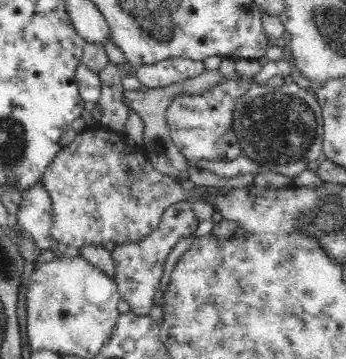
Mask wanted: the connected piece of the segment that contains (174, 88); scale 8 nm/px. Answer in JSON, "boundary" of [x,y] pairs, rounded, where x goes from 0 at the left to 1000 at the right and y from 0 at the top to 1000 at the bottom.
{"boundary":[[[630,192],[592,195],[572,212],[529,223],[517,231],[494,234],[474,245],[428,245],[410,240],[402,251],[358,251],[355,270],[376,284],[373,301],[402,318],[422,370],[413,379],[410,415],[425,426],[428,446],[442,457],[442,465],[462,479],[497,490],[503,499],[512,490],[535,490],[538,474],[549,454],[540,440],[514,418],[509,401],[497,390],[477,315],[500,279],[529,262],[561,262],[584,256],[584,251],[610,248],[624,231],[639,231],[650,217],[639,209]]]}

